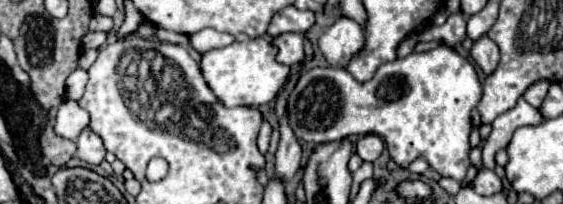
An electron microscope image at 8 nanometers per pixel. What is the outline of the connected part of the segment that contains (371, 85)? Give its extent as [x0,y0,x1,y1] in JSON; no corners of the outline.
[289,47,481,181]

